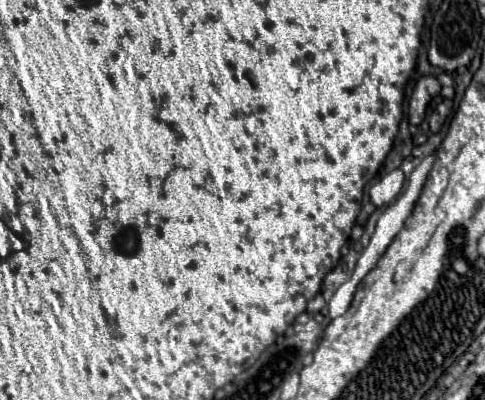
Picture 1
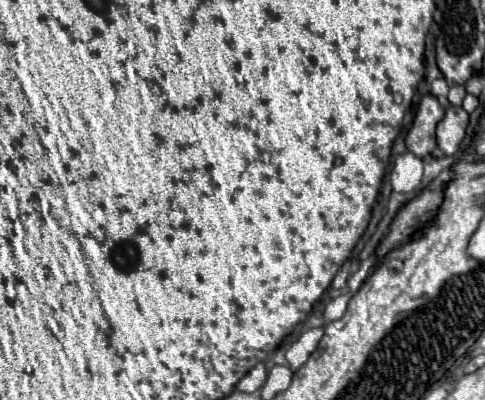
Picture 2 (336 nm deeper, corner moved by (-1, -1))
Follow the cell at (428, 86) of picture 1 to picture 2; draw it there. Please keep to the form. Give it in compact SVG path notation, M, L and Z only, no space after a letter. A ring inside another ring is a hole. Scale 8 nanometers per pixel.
M424 95L418 105L412 129L406 135L406 147L414 155L426 157L432 153L436 147L436 125L442 117L444 107L438 103L438 99L434 95Z

